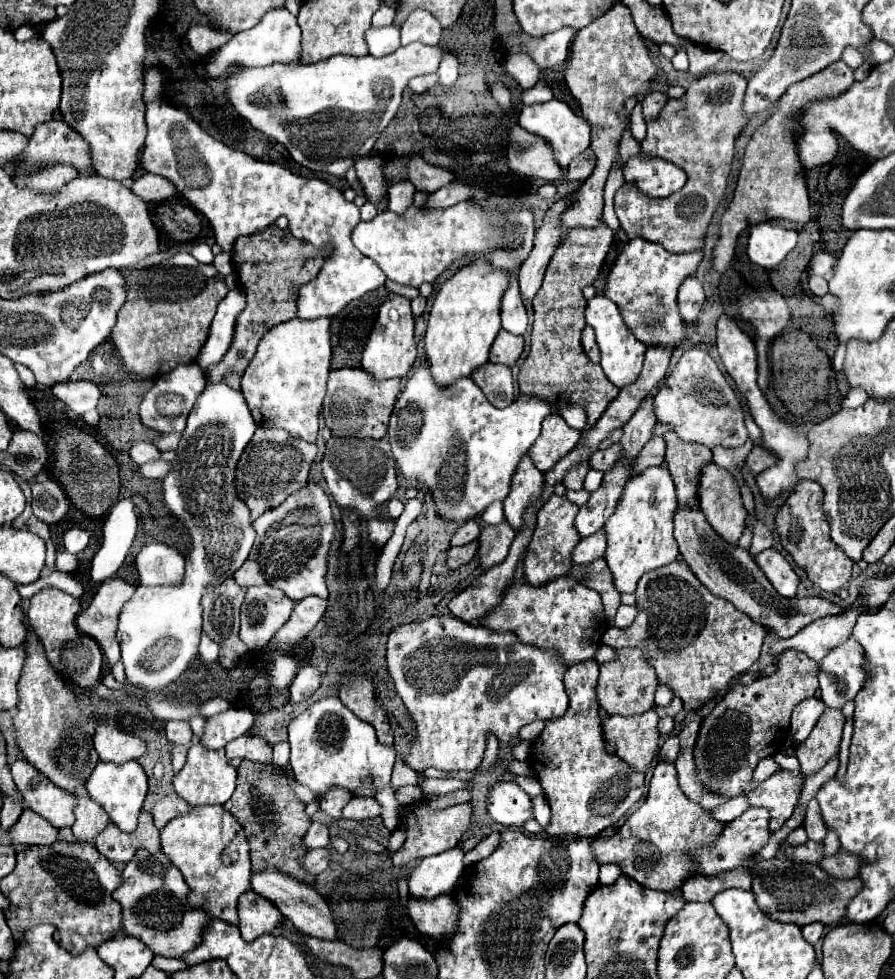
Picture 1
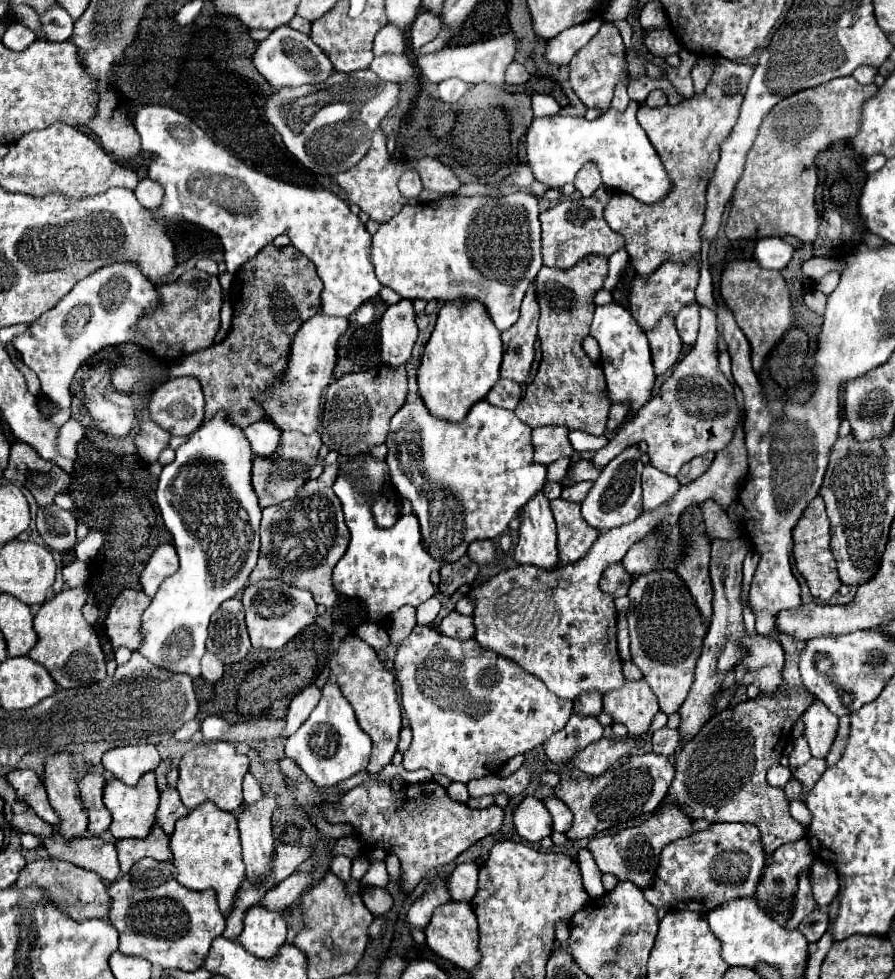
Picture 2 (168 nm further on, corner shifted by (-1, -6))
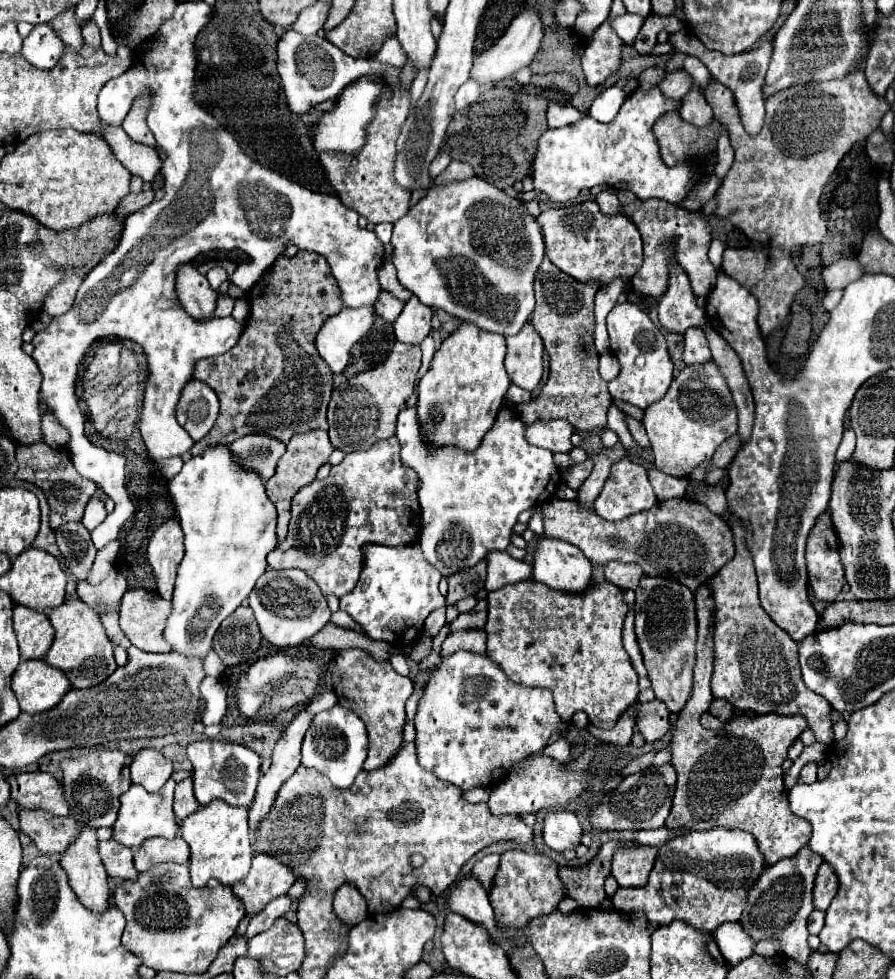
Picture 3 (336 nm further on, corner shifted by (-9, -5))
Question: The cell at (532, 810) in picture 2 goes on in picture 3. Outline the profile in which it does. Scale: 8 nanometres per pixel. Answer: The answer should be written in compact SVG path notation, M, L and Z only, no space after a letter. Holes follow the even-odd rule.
M559 810L547 814L543 826L543 840L551 850L561 854L565 850L577 850L577 846L581 844L581 836L583 836L583 826L579 824L573 812Z

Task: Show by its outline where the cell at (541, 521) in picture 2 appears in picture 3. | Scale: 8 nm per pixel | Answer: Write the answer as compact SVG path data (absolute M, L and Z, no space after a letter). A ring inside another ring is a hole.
M539 538L533 578L555 592L581 594L591 590L591 562L587 556L565 540Z

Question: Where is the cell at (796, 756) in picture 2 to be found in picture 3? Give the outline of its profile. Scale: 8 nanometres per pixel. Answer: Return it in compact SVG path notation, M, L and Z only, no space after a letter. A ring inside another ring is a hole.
M809 762L809 764L803 766L797 782L799 782L799 784L811 784L811 782L815 782L815 780L817 780L817 764L815 764L815 762Z

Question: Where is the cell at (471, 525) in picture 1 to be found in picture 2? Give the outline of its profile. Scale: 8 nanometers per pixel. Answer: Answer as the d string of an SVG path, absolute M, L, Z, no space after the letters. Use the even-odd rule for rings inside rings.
M477 539L475 543L471 543L471 547L467 547L467 555L477 563L477 565L487 565L495 559L495 547L493 541L485 541L485 539Z

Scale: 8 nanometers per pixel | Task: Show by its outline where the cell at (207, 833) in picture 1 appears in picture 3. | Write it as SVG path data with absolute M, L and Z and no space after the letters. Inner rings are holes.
M213 800L211 804L201 806L195 814L187 816L181 822L181 838L191 848L189 870L195 888L203 888L211 878L217 878L221 884L233 886L243 876L247 876L253 858L247 828L247 808L233 808L223 800Z

